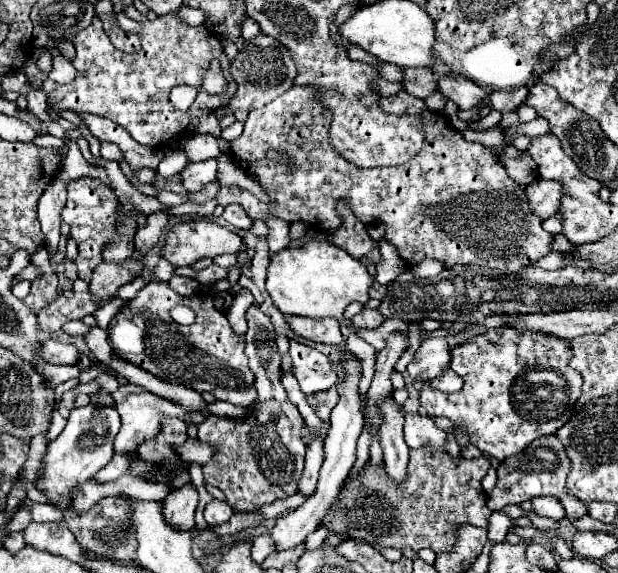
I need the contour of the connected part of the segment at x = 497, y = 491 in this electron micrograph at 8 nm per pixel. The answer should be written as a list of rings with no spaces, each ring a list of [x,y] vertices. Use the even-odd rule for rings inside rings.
[[[543,435],[529,443],[523,453],[511,455],[507,461],[503,461],[497,469],[497,485],[491,491],[487,499],[487,507],[491,511],[503,509],[509,503],[521,503],[527,499],[533,499],[537,495],[553,495],[561,501],[561,505],[567,511],[567,519],[577,519],[579,515],[587,513],[587,507],[583,501],[579,501],[575,495],[567,491],[567,475],[571,471],[571,459],[565,453],[563,443],[559,443],[557,435]]]

